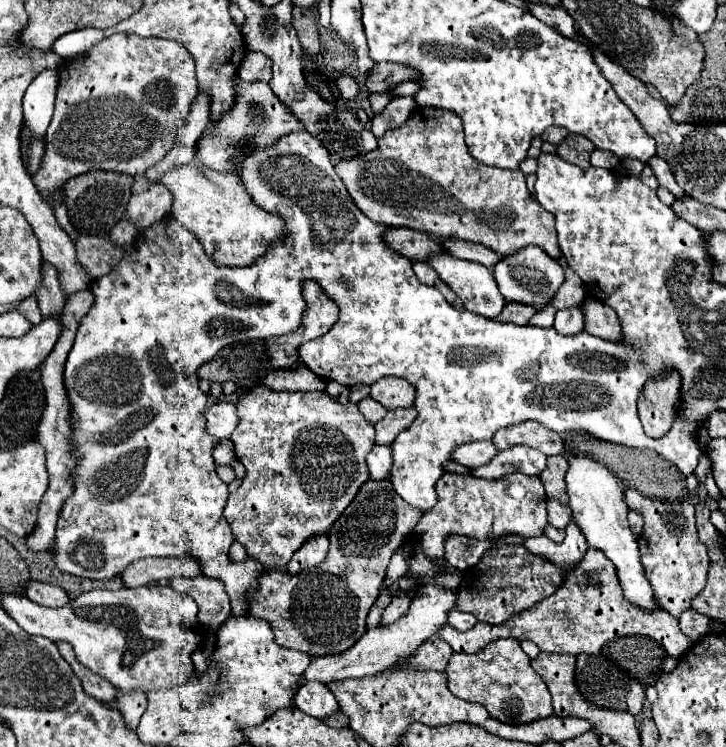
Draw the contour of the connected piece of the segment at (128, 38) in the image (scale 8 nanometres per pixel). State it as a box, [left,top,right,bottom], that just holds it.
[34,33,198,201]

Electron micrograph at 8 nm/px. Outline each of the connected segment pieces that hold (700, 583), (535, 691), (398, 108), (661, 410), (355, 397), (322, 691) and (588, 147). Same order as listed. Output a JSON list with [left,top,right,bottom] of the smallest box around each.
[[624,489,710,619],[446,639,552,725],[372,97,416,137],[638,371,680,437],[348,385,370,403],[296,681,338,717],[558,135,594,169]]

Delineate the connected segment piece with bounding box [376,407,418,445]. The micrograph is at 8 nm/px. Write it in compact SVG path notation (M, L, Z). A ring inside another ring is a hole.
M394 409L388 411L382 421L376 423L376 443L378 445L390 445L398 433L408 429L412 421L416 419L416 409Z

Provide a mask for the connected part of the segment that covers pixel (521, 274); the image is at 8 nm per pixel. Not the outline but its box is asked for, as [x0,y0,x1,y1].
[494,245,564,309]

